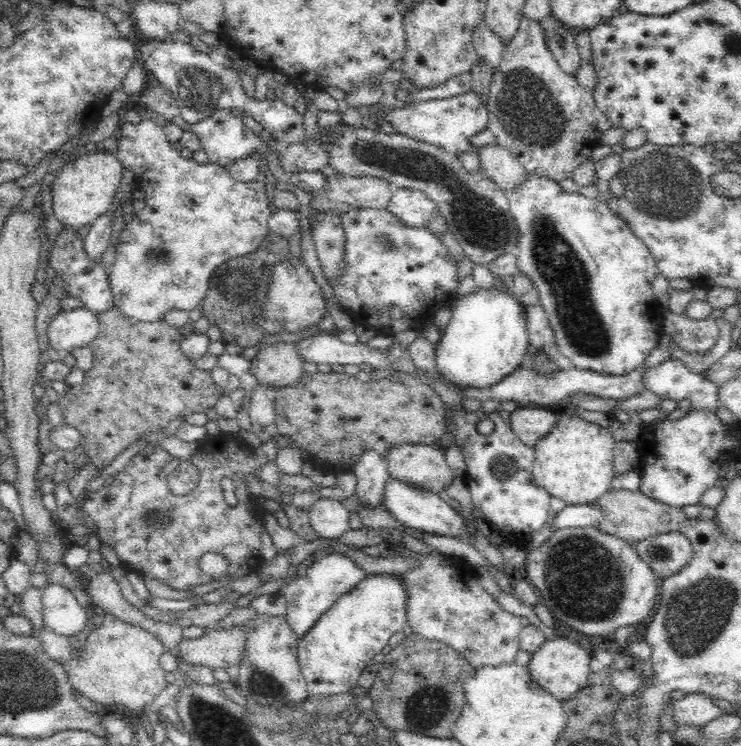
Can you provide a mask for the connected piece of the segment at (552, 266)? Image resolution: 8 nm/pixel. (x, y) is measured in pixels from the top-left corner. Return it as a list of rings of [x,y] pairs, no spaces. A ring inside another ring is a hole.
[[[536,174],[526,175],[526,178],[519,185],[507,193],[507,199],[510,212],[517,226],[516,265],[518,265],[519,272],[530,278],[536,291],[538,291],[539,304],[544,307],[544,312],[548,315],[558,351],[569,358],[571,366],[582,370],[592,370],[600,374],[623,376],[642,366],[644,359],[658,345],[662,335],[665,334],[659,321],[661,317],[658,317],[663,308],[661,303],[655,300],[651,287],[652,281],[658,273],[657,266],[648,247],[630,231],[628,224],[619,218],[619,215],[614,213],[605,202],[598,198],[586,198],[579,192],[568,192],[562,188],[560,183],[548,177],[540,177]]]

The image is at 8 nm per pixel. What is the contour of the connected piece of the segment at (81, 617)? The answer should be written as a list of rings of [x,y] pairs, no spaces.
[[[52,583],[42,589],[44,625],[65,638],[83,630],[87,619],[87,612],[71,591],[71,588]]]

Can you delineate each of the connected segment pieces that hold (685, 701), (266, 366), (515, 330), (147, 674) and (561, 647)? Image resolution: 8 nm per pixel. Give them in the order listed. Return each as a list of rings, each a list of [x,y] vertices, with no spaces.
[[[688,693],[680,700],[672,700],[670,707],[674,709],[674,721],[687,726],[704,727],[708,722],[719,718],[724,712],[714,704],[706,693]]]
[[[278,342],[255,355],[251,360],[252,373],[257,382],[274,388],[292,386],[304,376],[304,357],[296,351],[296,343]]]
[[[497,283],[488,289],[476,289],[468,295],[457,296],[452,306],[452,316],[444,334],[440,337],[435,348],[435,372],[438,372],[448,383],[456,387],[487,387],[508,377],[508,374],[522,366],[523,356],[530,351],[528,331],[526,331],[526,313],[524,305],[516,297],[501,288]]]
[[[101,613],[104,616],[100,626],[93,625],[93,629],[86,638],[86,645],[79,657],[71,658],[63,664],[68,675],[68,680],[75,690],[106,708],[114,708],[121,704],[129,709],[130,715],[134,712],[141,713],[149,710],[156,696],[169,684],[165,678],[165,670],[160,665],[159,656],[165,651],[164,643],[156,639],[154,635],[142,630],[142,628],[128,625],[114,616]]]
[[[563,637],[546,640],[544,645],[532,654],[527,667],[532,680],[560,701],[572,699],[581,688],[588,684],[588,678],[593,671],[590,654],[584,650],[583,646],[570,638]]]

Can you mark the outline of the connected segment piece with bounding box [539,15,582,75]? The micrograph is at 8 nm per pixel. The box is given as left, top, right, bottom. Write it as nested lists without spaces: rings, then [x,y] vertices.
[[[552,15],[540,19],[539,23],[544,31],[546,46],[557,60],[559,67],[573,75],[582,64],[574,31],[556,21]]]

